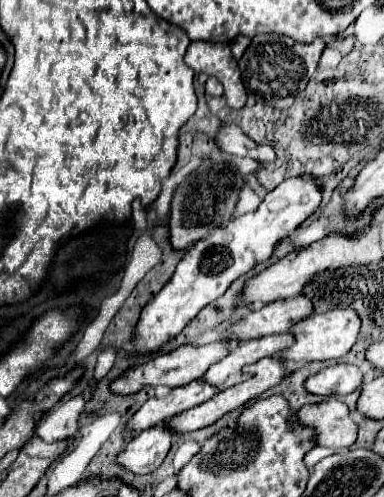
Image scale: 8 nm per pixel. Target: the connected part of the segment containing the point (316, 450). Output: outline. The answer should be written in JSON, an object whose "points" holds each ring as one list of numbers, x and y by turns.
{"points":[[313,447,307,455,305,455,305,463,307,463,307,467,313,467,315,463,319,463,323,457,329,457,329,455,333,455,335,451,333,449,329,449,329,447]]}

